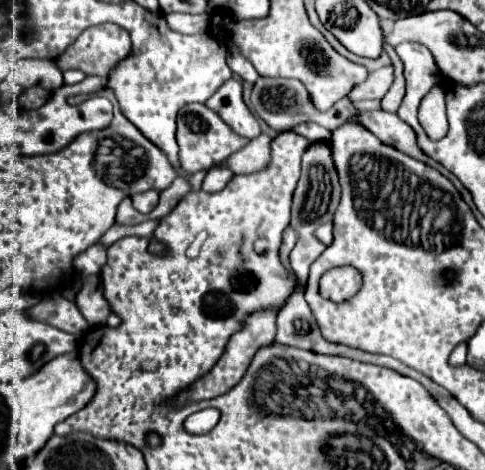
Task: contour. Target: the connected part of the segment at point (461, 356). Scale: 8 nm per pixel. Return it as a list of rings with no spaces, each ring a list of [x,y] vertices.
[[[462,342],[454,348],[452,351],[449,361],[452,366],[460,366],[466,362],[467,357],[467,342]]]

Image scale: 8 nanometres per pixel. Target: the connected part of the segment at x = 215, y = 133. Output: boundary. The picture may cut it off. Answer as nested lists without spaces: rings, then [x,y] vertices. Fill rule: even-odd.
[[[188,104],[182,108],[182,112],[178,114],[176,138],[178,138],[178,146],[182,148],[180,164],[182,164],[184,172],[188,172],[188,174],[194,174],[198,170],[210,170],[212,166],[220,164],[230,154],[238,152],[240,148],[244,148],[248,144],[248,140],[244,140],[236,132],[232,132],[230,126],[224,124],[220,120],[220,116],[216,112],[212,112],[206,104]]]

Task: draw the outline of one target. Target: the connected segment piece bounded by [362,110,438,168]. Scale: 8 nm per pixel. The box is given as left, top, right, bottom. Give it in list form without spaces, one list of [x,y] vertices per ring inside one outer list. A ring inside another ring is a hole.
[[[368,110],[368,112],[362,112],[362,122],[364,126],[370,130],[370,132],[376,132],[376,136],[384,144],[436,168],[438,162],[428,158],[416,144],[416,132],[404,122],[398,118],[398,114],[390,114],[390,112],[384,112],[384,110]]]

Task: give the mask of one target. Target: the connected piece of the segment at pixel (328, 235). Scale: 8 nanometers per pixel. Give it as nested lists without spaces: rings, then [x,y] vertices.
[[[332,222],[322,224],[320,228],[316,228],[314,236],[316,236],[324,246],[330,246],[330,244],[332,244]]]

